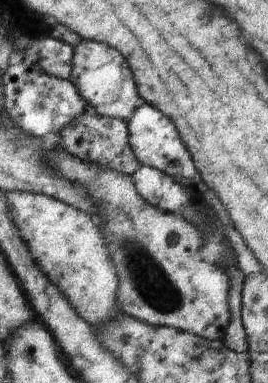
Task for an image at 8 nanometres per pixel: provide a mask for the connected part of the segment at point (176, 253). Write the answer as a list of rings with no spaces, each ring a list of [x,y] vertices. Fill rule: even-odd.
[[[42,143],[41,151],[43,152],[41,159],[46,166],[49,166],[53,172],[56,172],[58,176],[64,178],[66,181],[69,181],[70,184],[74,184],[78,188],[84,190],[89,195],[89,199],[93,202],[95,215],[92,215],[91,217],[95,219],[95,223],[99,227],[99,231],[104,236],[110,261],[113,263],[117,273],[118,285],[115,303],[119,306],[120,311],[130,317],[133,317],[134,319],[137,319],[139,322],[151,326],[166,326],[183,332],[193,333],[195,336],[201,337],[204,340],[222,340],[230,315],[228,303],[226,302],[229,279],[227,278],[226,273],[224,273],[220,268],[217,268],[214,264],[207,262],[201,256],[201,249],[203,248],[205,242],[201,231],[194,224],[191,224],[188,220],[185,220],[182,216],[173,216],[169,212],[165,212],[164,210],[147,204],[134,189],[133,181],[130,176],[124,175],[116,170],[100,167],[99,165],[93,164],[89,161],[80,161],[77,157],[70,155],[67,151],[64,151],[56,144],[47,146]]]

